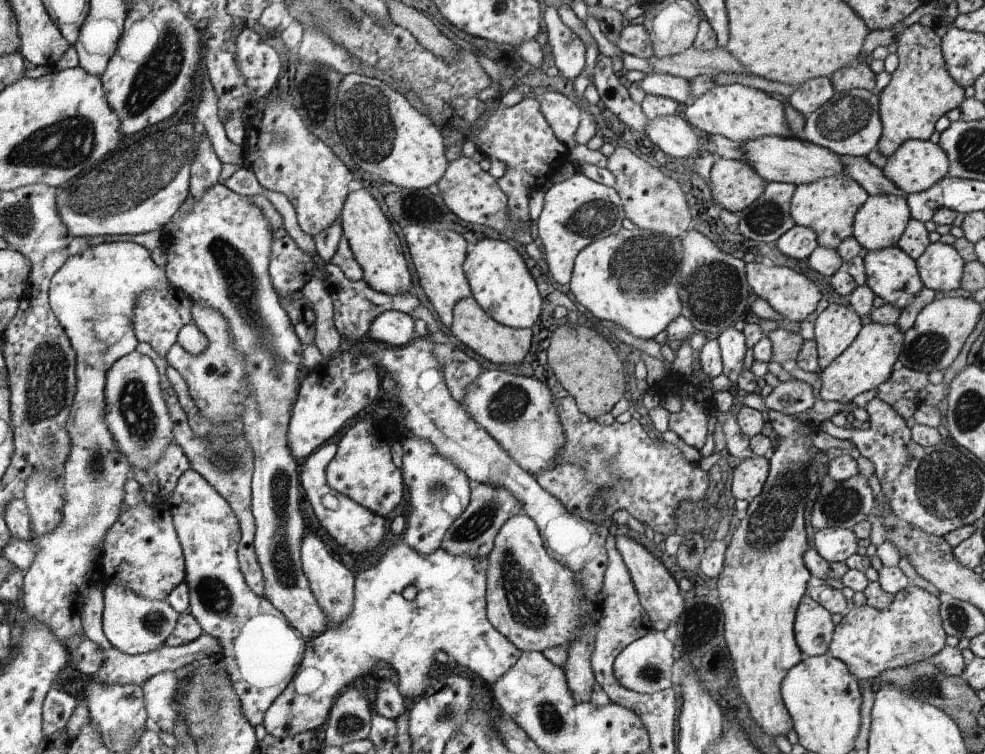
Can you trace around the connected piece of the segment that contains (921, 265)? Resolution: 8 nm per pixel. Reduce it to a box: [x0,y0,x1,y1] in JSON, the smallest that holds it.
[915,243,965,292]

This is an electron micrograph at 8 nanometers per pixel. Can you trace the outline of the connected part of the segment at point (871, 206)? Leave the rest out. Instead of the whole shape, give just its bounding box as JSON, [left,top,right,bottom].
[853,195,911,251]

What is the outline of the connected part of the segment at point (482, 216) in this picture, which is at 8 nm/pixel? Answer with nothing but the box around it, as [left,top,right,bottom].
[437,157,520,238]

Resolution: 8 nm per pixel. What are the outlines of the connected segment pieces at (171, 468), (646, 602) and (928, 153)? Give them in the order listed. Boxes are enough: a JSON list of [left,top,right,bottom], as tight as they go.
[[131,442,190,497],[615,535,684,631],[882,139,950,194]]

